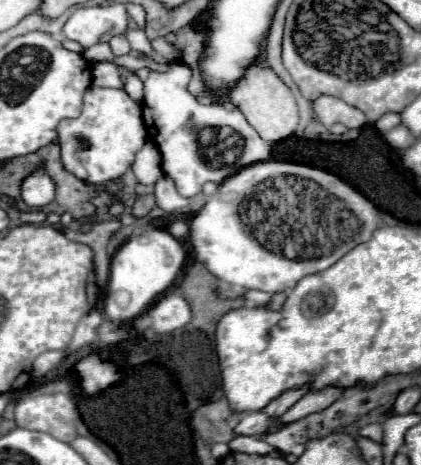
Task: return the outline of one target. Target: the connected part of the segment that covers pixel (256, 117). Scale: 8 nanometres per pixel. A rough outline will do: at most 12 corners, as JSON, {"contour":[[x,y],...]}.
{"contour":[[249,66],[227,98],[265,142],[296,136],[295,96]]}

